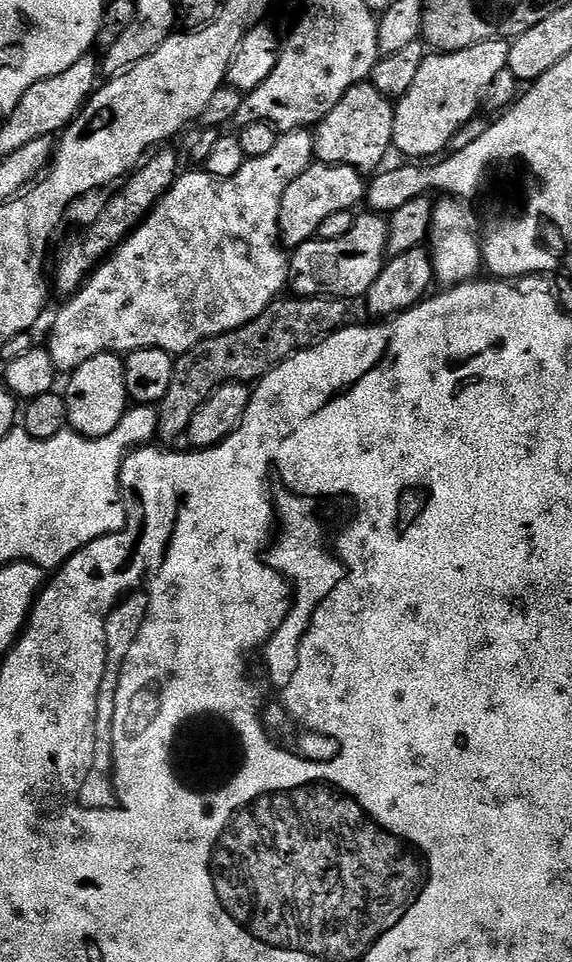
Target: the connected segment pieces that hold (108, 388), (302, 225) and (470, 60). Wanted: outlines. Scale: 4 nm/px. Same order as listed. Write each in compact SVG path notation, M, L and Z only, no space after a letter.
M103 352L90 358L90 362L82 362L82 366L78 366L67 380L68 389L63 389L62 395L66 402L71 431L92 440L113 432L130 407L124 381L123 359L117 353Z
M314 162L290 186L286 186L286 194L282 194L282 210L280 211L280 239L288 250L295 250L316 236L318 226L330 218L330 214L338 214L338 210L353 210L356 203L366 196L366 180L362 173L350 166L341 164L321 164Z
M487 40L457 52L425 55L410 90L394 104L392 143L395 151L400 151L404 158L439 157L454 134L458 134L466 122L475 120L481 111L480 103L483 100L485 103L494 78L508 66L508 45L508 40Z

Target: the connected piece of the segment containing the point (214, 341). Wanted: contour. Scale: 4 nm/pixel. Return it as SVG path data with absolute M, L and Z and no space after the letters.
M306 296L303 298L277 298L268 311L254 318L238 330L218 334L198 342L188 352L175 357L174 382L170 382L170 394L159 405L159 439L176 440L185 435L194 414L223 384L233 382L259 382L266 374L300 352L321 344L328 336L333 336L349 323L349 301L338 300L334 296Z

